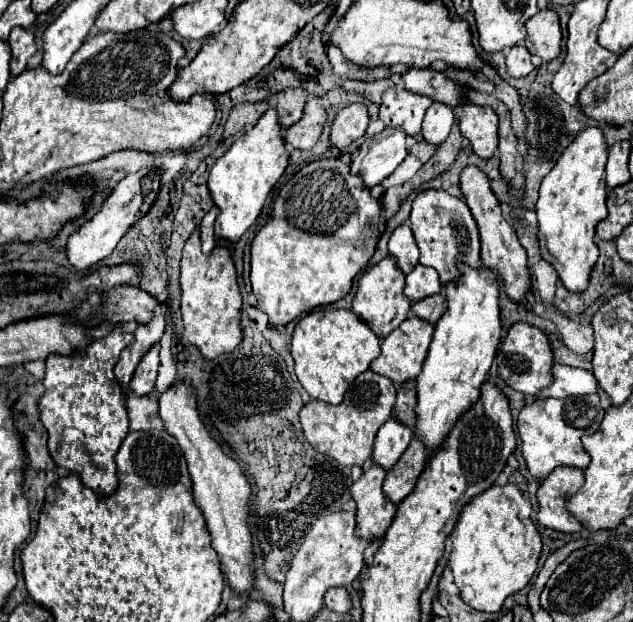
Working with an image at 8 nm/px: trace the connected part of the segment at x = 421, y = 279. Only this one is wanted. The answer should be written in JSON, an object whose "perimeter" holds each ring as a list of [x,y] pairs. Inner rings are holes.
{"perimeter":[[[417,264],[413,268],[413,272],[407,274],[405,294],[407,294],[407,298],[411,302],[417,302],[417,300],[423,300],[427,296],[439,294],[441,288],[443,288],[443,284],[441,284],[441,280],[437,276],[437,270],[433,270],[433,268]]]}

